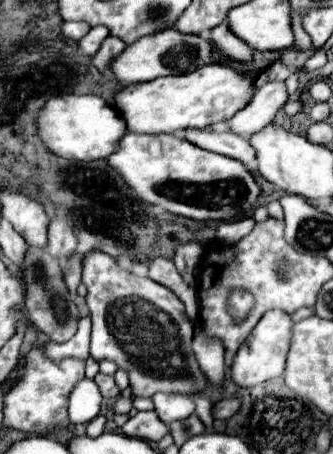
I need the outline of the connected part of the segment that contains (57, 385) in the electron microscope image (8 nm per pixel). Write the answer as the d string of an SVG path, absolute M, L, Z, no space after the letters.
M34 346L26 354L26 364L20 376L12 380L8 392L4 394L2 428L28 434L48 434L68 426L70 424L66 410L68 394L82 378L84 378L84 360L62 358L60 362L54 362L46 356L46 346Z

